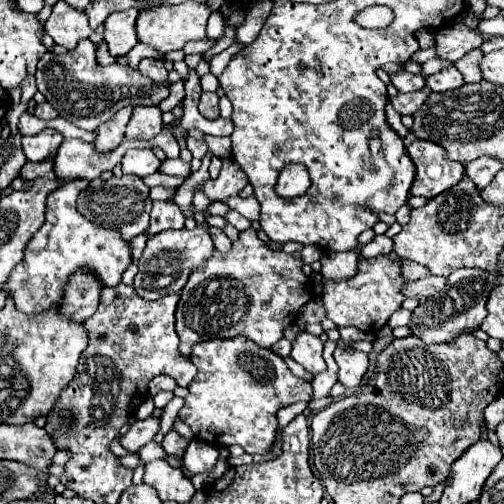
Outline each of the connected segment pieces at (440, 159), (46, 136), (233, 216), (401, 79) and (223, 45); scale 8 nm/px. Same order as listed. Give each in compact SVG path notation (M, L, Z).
M415 139L407 147L407 153L417 167L411 195L421 195L431 199L457 185L465 175L465 165L447 159L445 149L437 143Z
M45 129L39 135L23 137L23 153L25 153L27 161L39 163L39 161L53 157L57 153L57 147L61 145L61 141L63 141L61 133L57 133L53 129Z
M229 211L229 213L225 215L225 219L227 219L233 227L237 227L239 231L245 231L245 229L249 229L249 227L251 227L249 219L245 219L243 215L239 215L237 211Z
M391 73L391 83L397 87L399 93L409 93L409 91L419 91L425 85L425 77L423 75L413 75L413 73Z
M227 27L225 29L224 35L215 43L207 52L204 53L202 60L206 62L210 62L211 58L227 49L234 43L235 40L236 28L231 29L231 27Z

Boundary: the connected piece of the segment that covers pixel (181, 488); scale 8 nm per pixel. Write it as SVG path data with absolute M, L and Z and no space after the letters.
M165 459L151 461L145 465L143 483L157 487L157 493L163 501L187 503L195 495L195 487L191 479L187 479L181 469L171 467Z

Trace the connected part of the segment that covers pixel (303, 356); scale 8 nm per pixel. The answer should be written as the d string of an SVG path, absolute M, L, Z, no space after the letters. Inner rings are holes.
M309 333L297 335L297 339L293 343L291 357L299 365L303 365L305 371L309 371L313 375L327 371L327 365L325 365L325 359L323 359L323 343L315 335L309 335Z

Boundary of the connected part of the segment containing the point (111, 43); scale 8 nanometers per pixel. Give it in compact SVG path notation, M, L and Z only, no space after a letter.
M125 9L125 11L115 11L113 15L109 15L105 19L103 39L113 57L127 55L137 45L137 37L133 33L133 23L135 23L137 15L139 15L139 11Z

